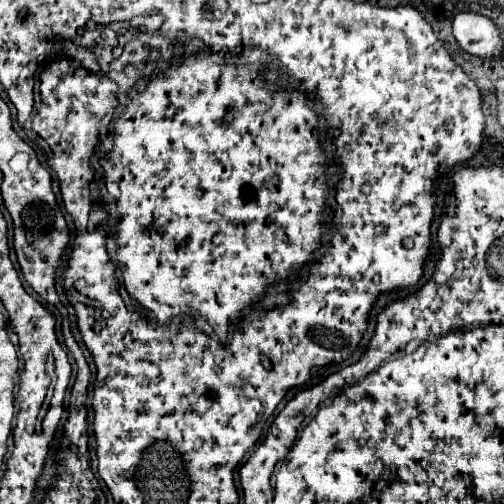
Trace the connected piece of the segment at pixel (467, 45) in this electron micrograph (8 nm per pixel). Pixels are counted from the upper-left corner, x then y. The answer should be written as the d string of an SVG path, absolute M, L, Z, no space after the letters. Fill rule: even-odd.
M457 13L453 19L453 37L459 47L475 57L501 57L503 35L491 19L475 13Z

